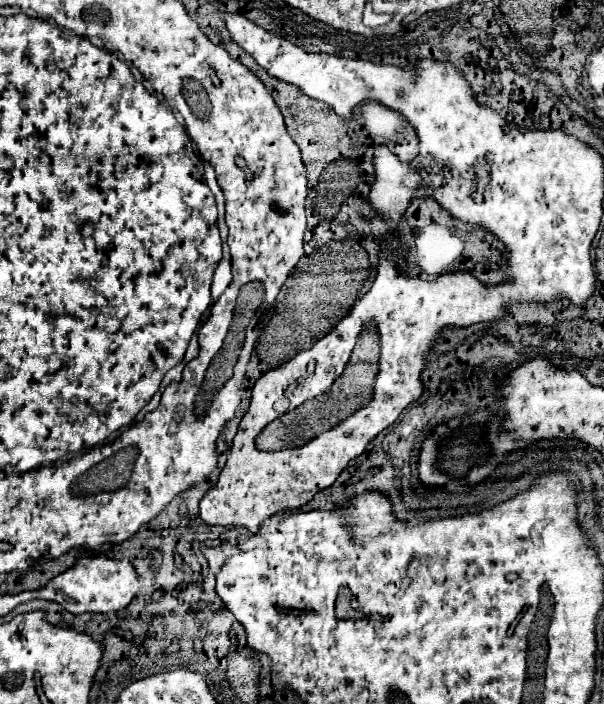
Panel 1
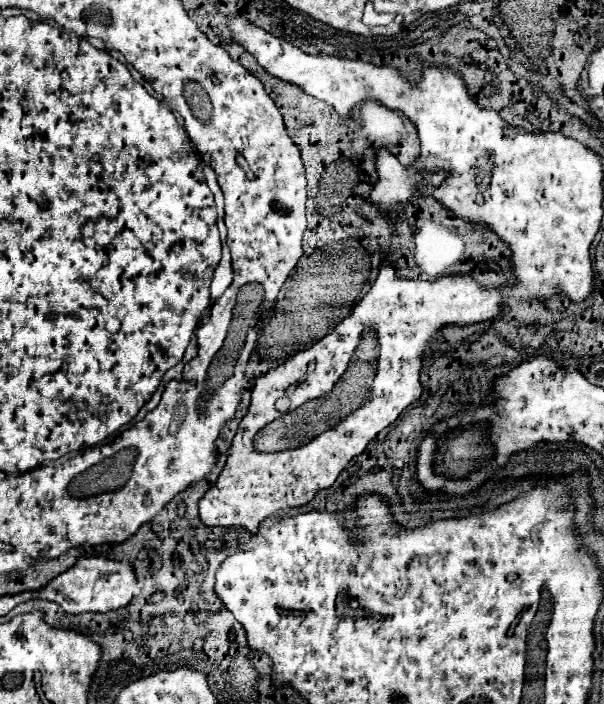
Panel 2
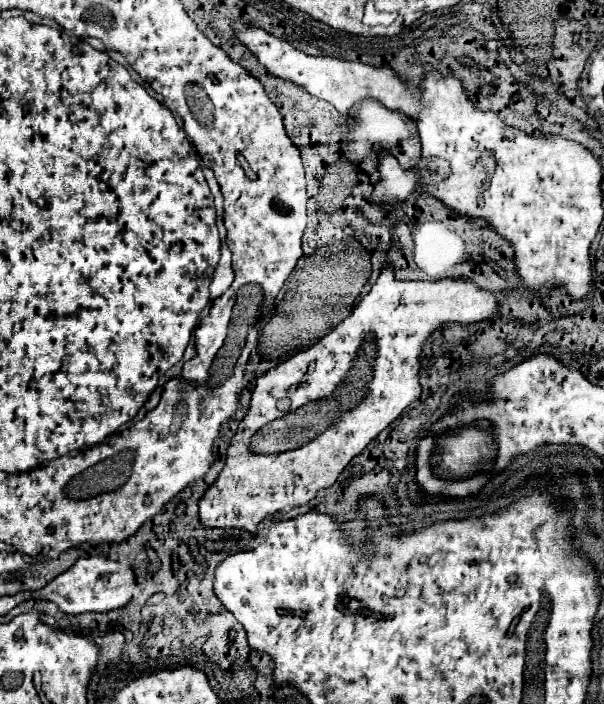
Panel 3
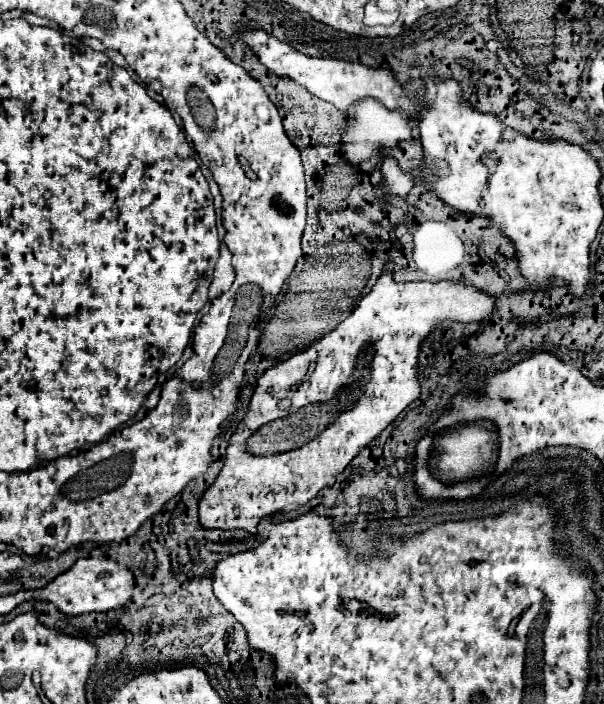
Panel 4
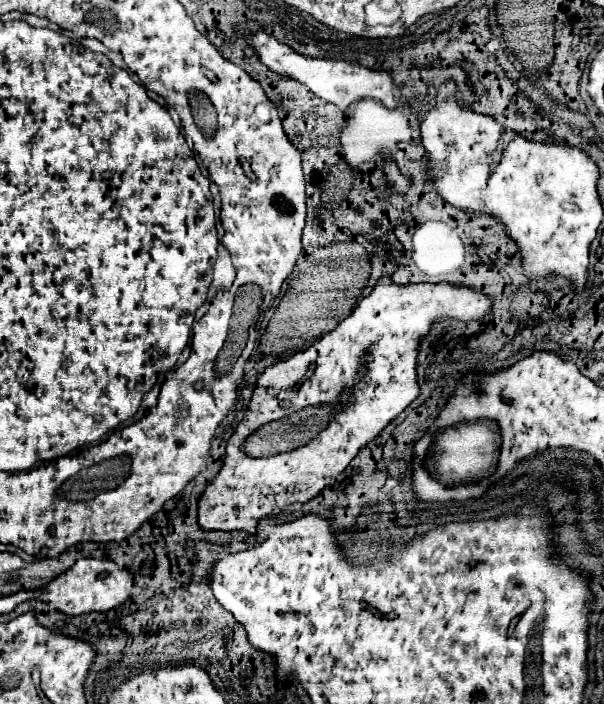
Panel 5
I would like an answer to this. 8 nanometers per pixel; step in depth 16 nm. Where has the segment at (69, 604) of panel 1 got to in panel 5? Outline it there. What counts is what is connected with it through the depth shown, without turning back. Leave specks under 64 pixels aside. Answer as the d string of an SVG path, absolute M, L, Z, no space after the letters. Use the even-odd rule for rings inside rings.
M82 558L72 568L56 576L50 584L42 590L36 590L38 598L54 606L58 612L66 616L78 616L88 612L108 612L112 608L122 606L132 594L132 574L116 566L112 560L98 560L98 558Z

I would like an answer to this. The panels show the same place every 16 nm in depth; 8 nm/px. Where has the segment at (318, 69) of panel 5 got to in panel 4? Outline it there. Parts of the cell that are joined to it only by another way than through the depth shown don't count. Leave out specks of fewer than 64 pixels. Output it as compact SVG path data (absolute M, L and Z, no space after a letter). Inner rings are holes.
M246 30L242 34L242 40L254 50L254 54L260 58L260 62L274 74L282 78L296 80L298 84L306 86L314 96L334 104L340 112L346 114L346 110L362 100L362 98L374 98L380 100L386 108L394 110L400 108L400 84L392 78L390 70L374 70L358 62L346 62L346 60L334 60L334 58L310 58L300 52L296 52L292 46L280 42L278 38L266 34L264 30Z

